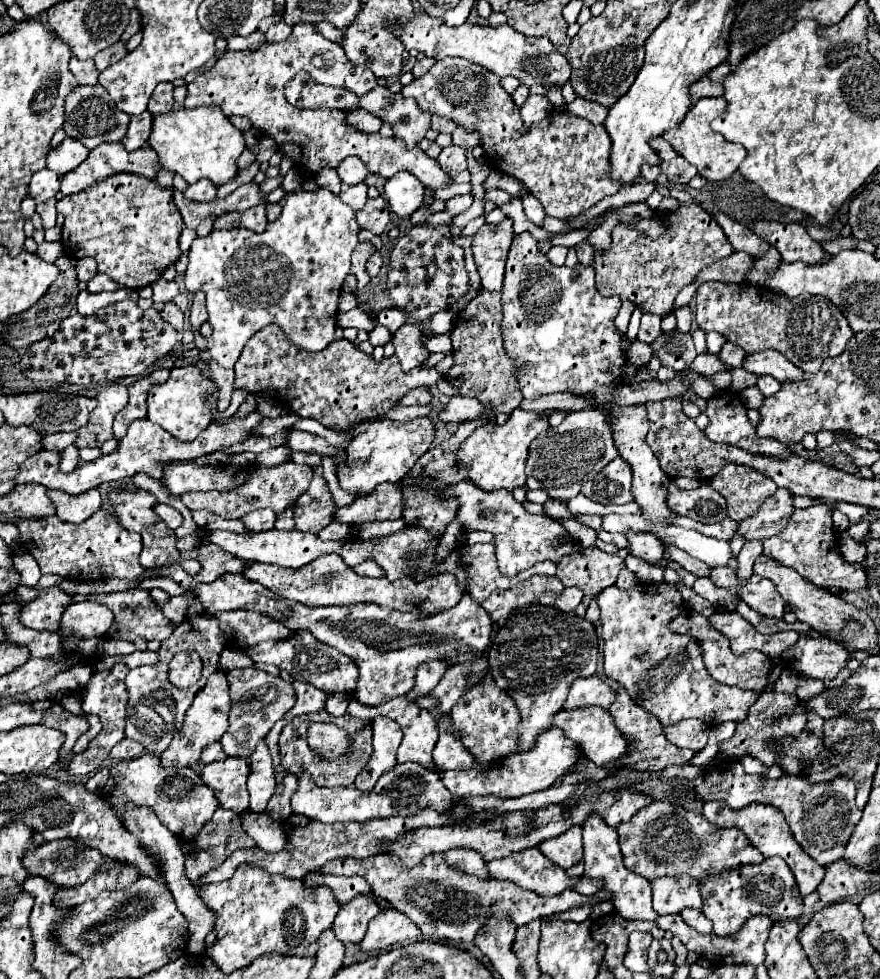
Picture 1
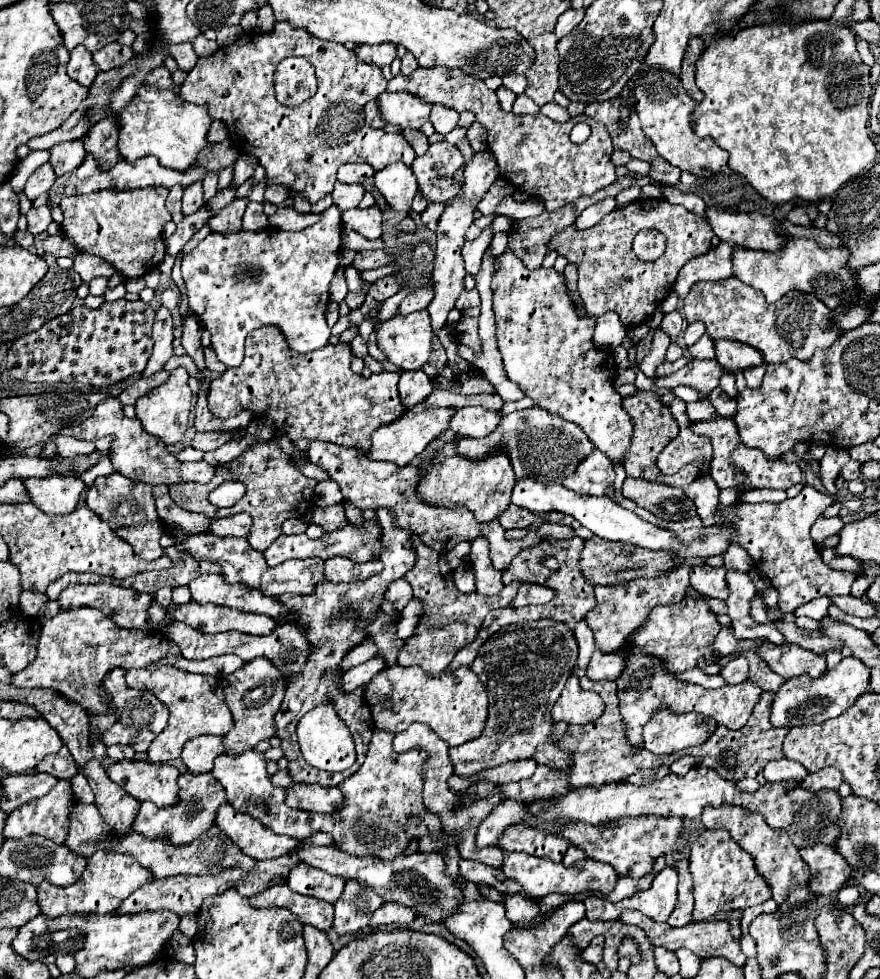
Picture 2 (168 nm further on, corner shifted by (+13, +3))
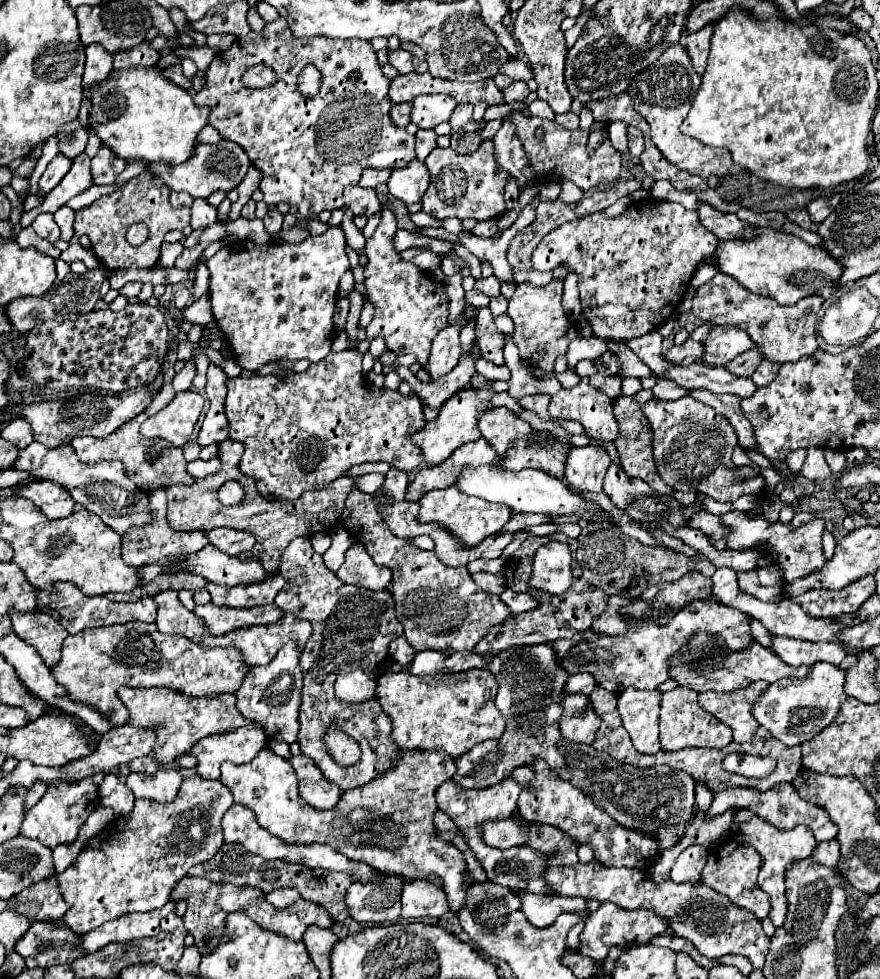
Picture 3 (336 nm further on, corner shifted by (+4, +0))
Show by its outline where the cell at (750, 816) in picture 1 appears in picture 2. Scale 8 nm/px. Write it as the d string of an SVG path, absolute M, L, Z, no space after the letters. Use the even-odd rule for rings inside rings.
M721 805L721 807L705 807L701 821L707 829L727 829L733 837L733 841L737 841L755 861L757 871L765 877L765 881L771 887L773 899L777 905L781 905L781 901L785 899L785 893L789 891L791 885L795 883L807 883L809 881L809 867L805 865L805 861L801 861L797 847L793 845L793 841L789 839L787 831L783 829L771 829L765 819L757 813L751 813L745 807L735 807L735 805Z

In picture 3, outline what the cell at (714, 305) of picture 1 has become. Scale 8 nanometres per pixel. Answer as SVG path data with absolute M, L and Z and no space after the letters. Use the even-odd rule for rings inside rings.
M718 272L712 280L696 290L692 312L702 320L714 326L736 326L748 332L748 336L762 350L764 358L770 362L792 362L804 356L812 356L820 346L816 342L818 328L818 312L824 300L818 296L806 296L798 300L794 306L780 306L776 300L768 296L758 296L738 284L732 276Z

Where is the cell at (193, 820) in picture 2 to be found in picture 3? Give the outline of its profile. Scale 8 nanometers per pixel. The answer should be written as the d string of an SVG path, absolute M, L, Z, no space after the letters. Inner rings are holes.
M198 774L182 780L172 804L136 800L130 818L110 822L84 846L74 864L56 876L64 900L70 904L62 922L76 934L86 934L118 916L162 908L174 884L192 866L218 852L224 842L220 820L232 804L232 794L220 780L204 780Z

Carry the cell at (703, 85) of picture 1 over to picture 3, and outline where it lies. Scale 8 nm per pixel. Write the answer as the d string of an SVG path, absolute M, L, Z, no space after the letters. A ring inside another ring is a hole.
M706 24L702 30L698 30L694 34L688 34L688 38L682 40L698 76L702 76L702 72L706 68L706 58L708 58L710 38L712 38L712 28L714 28L714 24Z

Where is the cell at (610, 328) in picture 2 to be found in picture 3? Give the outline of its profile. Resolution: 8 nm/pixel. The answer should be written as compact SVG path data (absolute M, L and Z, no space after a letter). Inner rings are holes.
M590 336L590 338L576 338L566 352L568 358L568 366L574 368L576 362L588 358L588 360L596 360L598 356L602 356L602 352L610 350L610 340L606 338L598 338L598 336Z

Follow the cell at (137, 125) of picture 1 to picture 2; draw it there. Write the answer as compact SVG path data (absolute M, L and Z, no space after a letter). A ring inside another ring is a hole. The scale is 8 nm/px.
M107 115L103 121L91 127L91 131L83 139L85 151L97 159L103 171L109 171L119 161L117 137L119 137L117 119L113 115Z

